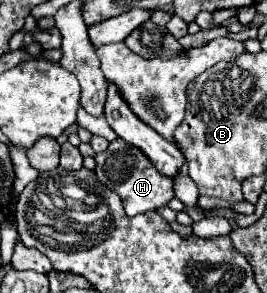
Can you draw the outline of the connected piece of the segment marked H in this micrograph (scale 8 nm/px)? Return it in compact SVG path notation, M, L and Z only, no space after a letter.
M116 138L114 142L110 142L110 146L104 152L96 154L94 158L96 158L94 172L96 172L98 180L122 198L124 210L130 218L140 212L158 210L160 206L166 206L174 198L172 180L168 176L162 176L154 168L154 164L150 164L150 160L146 160L146 156L142 156L142 152L138 152L138 148L134 148L132 144L126 144L122 138Z

